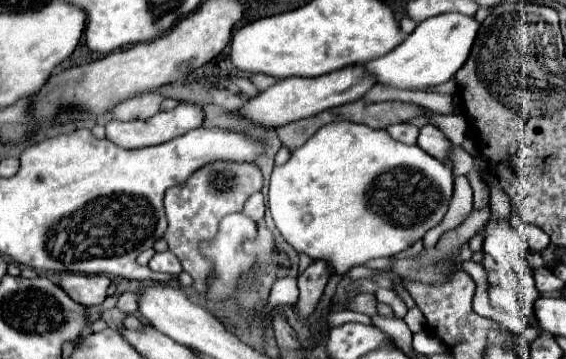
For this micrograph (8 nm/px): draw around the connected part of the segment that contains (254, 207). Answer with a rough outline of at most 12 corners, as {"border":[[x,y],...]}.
{"border":[[253,193],[243,213],[253,221],[263,219],[263,195]]}

